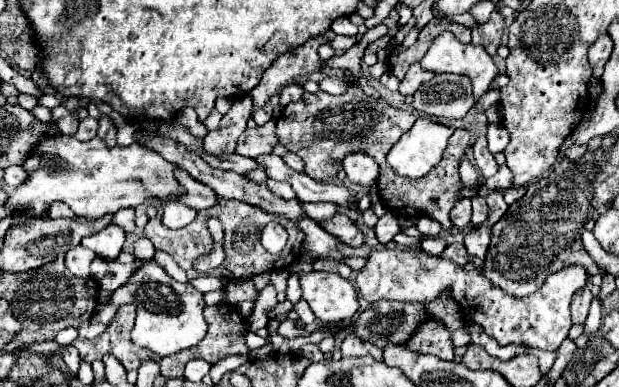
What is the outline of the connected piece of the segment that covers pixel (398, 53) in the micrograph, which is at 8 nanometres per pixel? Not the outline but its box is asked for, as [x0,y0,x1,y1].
[389,18,471,80]

